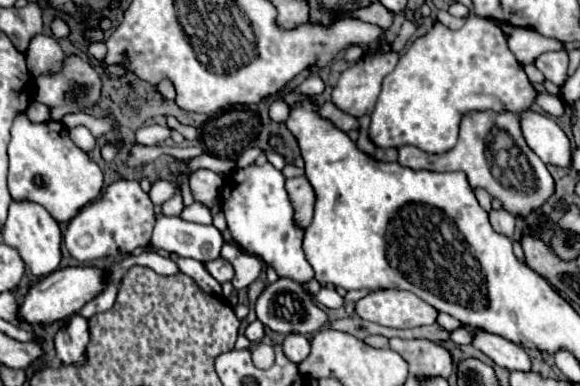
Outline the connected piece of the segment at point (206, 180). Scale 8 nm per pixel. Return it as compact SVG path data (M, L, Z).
M197 170L191 174L191 192L197 202L207 204L209 208L217 204L217 198L221 196L223 178L211 170Z

